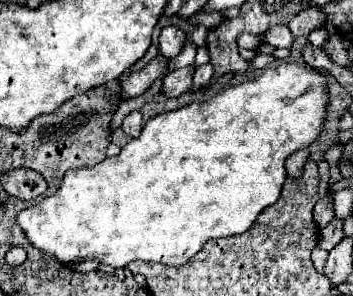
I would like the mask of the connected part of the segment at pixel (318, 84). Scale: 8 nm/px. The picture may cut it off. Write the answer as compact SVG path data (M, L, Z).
M294 62L268 68L258 78L228 86L208 100L148 120L142 134L130 140L118 156L92 168L68 170L52 196L18 214L18 224L38 250L54 254L64 264L74 258L98 258L114 268L124 268L134 260L182 266L208 240L246 232L258 214L280 198L286 158L320 138L328 104L324 74Z

